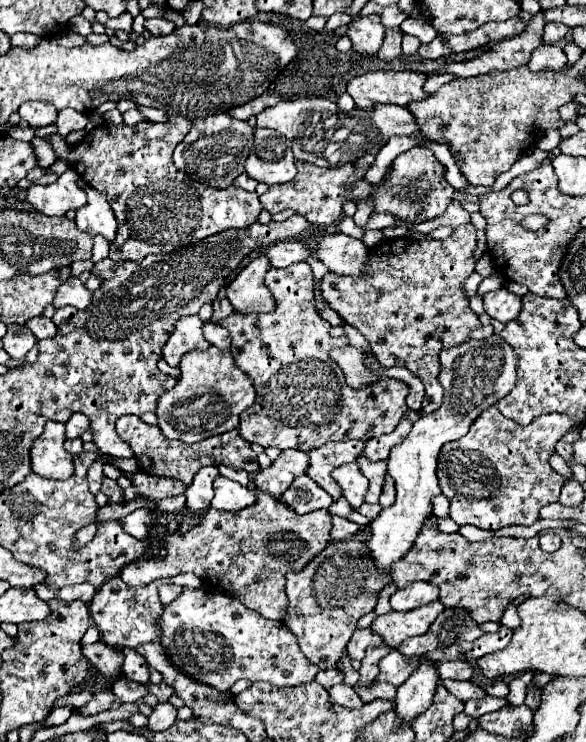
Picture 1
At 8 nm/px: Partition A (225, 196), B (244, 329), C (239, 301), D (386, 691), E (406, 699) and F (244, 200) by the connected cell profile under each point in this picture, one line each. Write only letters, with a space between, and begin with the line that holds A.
A F
B
C
D
E

